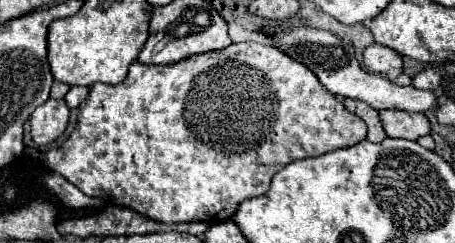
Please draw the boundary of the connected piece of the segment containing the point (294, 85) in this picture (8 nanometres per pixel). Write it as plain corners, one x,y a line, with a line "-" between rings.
242,42
242,44
230,44
226,50
220,50
214,54
200,54
198,58
190,58
190,62
176,62
174,66
150,66
150,64
134,62
124,82
114,86
96,82
90,88
88,98
78,106
78,124
74,132
70,134
70,138
60,148
46,152
42,156
42,162
52,172
58,172
68,182
78,186
84,194
92,198
100,198
106,204
124,206
124,208
140,212
146,218
154,218
166,224
178,224
178,222
214,224
214,222
230,220
242,200
264,194
270,188
272,176
280,172
284,166
288,166
290,162
310,158
310,156
320,156
336,148
348,148
362,140
366,140
366,124
356,114
350,114
344,108
344,104
334,94
330,94
318,82
318,78
314,78
312,70
306,70
306,66
302,66
300,62
286,58
286,54
282,54
276,46
258,44
258,42

